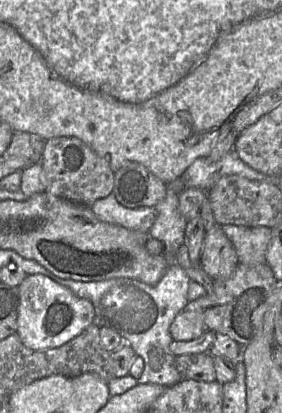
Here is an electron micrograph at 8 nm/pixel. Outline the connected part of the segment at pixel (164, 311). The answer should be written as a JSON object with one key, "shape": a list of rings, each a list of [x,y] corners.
{"shape":[[[178,264],[171,265],[155,285],[148,285],[129,278],[115,278],[98,282],[81,282],[59,278],[54,282],[68,288],[77,297],[89,300],[95,311],[93,323],[98,327],[108,327],[115,330],[122,337],[124,344],[131,346],[137,357],[143,355],[147,360],[148,358],[151,360],[151,357],[157,356],[161,363],[163,354],[171,354],[169,346],[173,339],[170,334],[170,325],[189,302],[189,278],[185,270]]]}

